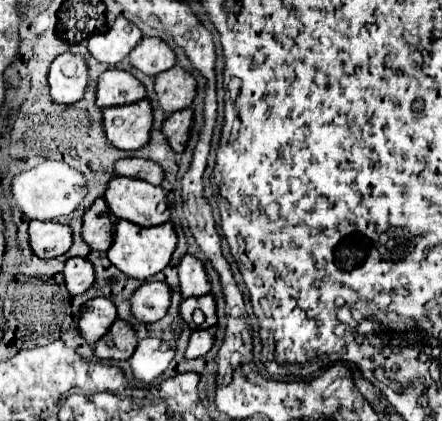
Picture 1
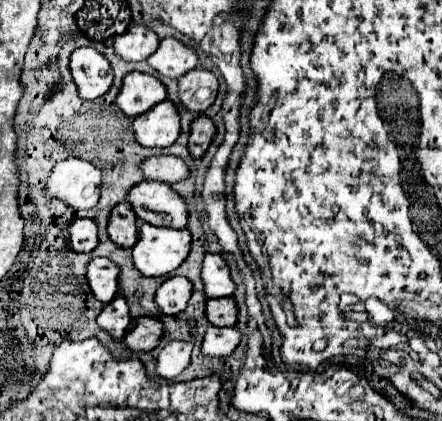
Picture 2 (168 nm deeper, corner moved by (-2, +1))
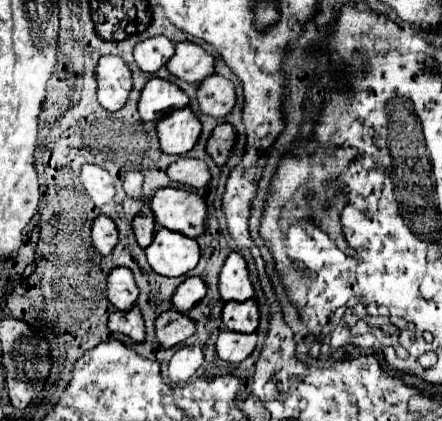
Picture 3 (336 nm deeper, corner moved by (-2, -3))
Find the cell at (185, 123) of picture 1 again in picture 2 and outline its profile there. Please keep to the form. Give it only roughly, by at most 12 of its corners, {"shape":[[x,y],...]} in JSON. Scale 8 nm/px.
{"shape":[[205,115],[191,121],[191,157],[207,151],[213,135],[213,121]]}

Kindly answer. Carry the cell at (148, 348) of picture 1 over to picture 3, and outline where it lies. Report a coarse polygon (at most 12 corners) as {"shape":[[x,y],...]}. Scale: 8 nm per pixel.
{"shape":[[183,347],[169,361],[169,379],[187,381],[201,367],[201,347]]}

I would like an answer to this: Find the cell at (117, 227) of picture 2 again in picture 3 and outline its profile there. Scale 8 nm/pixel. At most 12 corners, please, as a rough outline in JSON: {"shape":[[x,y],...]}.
{"shape":[[143,207],[133,219],[133,233],[141,247],[151,245],[155,217]]}

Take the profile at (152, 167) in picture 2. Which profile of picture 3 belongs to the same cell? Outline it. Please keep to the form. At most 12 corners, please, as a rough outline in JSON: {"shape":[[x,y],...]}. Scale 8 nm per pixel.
{"shape":[[181,157],[167,169],[171,181],[191,189],[211,183],[203,159]]}

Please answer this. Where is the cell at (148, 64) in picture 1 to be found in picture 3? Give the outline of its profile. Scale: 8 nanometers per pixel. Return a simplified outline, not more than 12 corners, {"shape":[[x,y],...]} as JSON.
{"shape":[[177,43],[167,69],[201,83],[215,59],[195,43]]}

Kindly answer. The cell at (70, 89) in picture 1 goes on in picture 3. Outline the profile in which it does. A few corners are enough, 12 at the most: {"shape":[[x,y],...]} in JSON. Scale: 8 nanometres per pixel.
{"shape":[[121,57],[97,63],[99,103],[125,107],[133,77]]}

